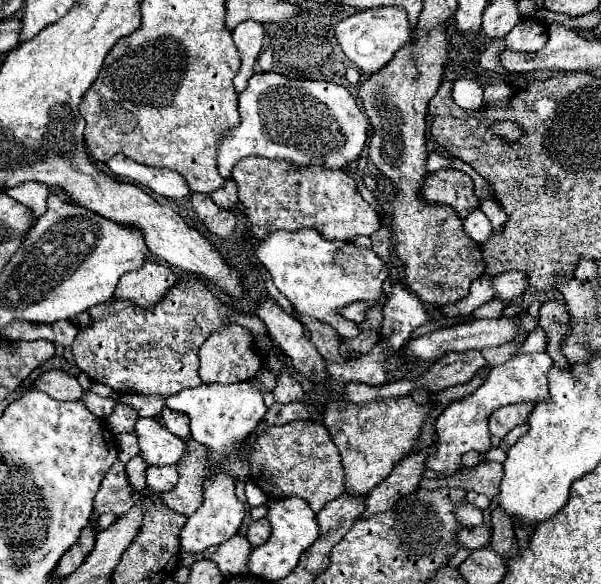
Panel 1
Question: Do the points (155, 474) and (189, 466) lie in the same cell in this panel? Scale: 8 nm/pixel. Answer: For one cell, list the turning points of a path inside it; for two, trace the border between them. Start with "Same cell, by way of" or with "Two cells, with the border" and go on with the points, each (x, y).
Two cells, with the border (157, 494), (170, 492), (177, 485), (177, 482), (179, 481), (179, 473), (176, 465)

